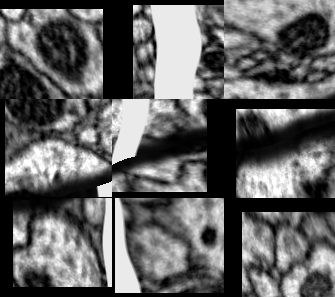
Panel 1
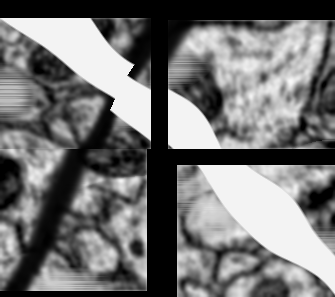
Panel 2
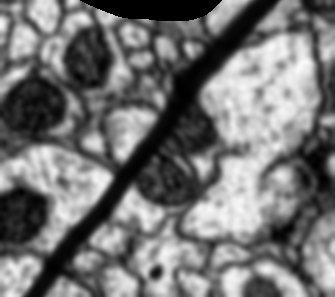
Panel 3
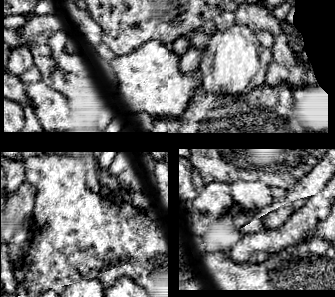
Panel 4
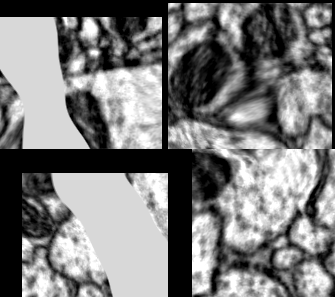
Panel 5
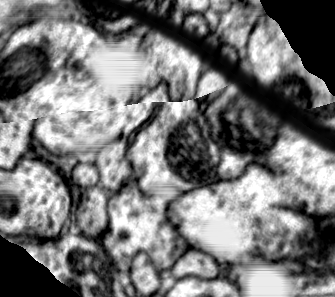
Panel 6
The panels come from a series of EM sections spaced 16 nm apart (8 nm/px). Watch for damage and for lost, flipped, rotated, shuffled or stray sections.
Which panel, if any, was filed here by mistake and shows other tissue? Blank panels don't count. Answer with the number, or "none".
4

